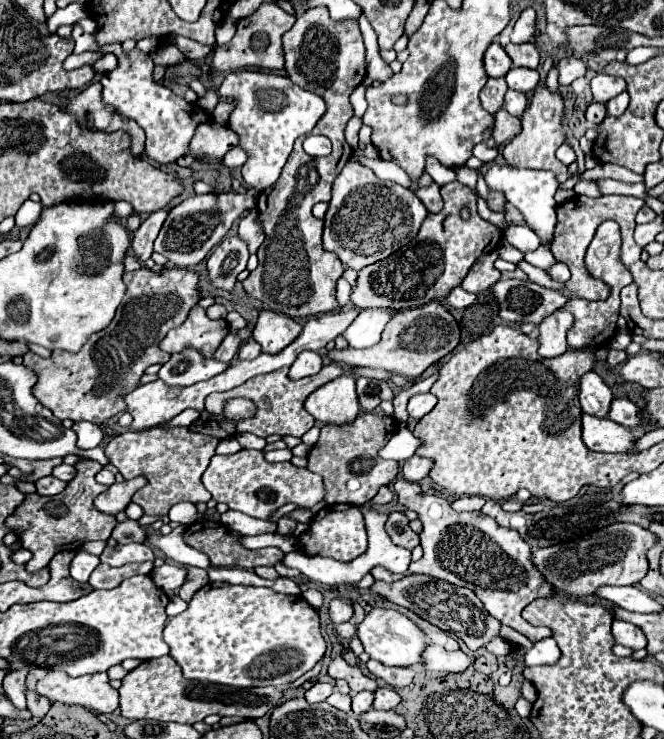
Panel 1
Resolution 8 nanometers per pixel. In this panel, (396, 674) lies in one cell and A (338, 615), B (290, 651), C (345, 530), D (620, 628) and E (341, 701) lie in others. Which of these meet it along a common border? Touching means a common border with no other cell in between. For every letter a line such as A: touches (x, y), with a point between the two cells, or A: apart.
A: apart
B: apart
C: apart
D: apart
E: apart

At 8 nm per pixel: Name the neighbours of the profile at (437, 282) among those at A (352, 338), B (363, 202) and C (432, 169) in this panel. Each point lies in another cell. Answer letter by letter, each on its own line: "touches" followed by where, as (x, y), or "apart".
A: touches (377, 308)
B: touches (397, 249)
C: touches (448, 183)

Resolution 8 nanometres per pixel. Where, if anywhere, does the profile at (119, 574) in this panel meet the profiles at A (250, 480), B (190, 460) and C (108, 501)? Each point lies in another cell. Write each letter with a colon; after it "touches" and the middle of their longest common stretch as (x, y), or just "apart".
A: apart
B: apart
C: apart

